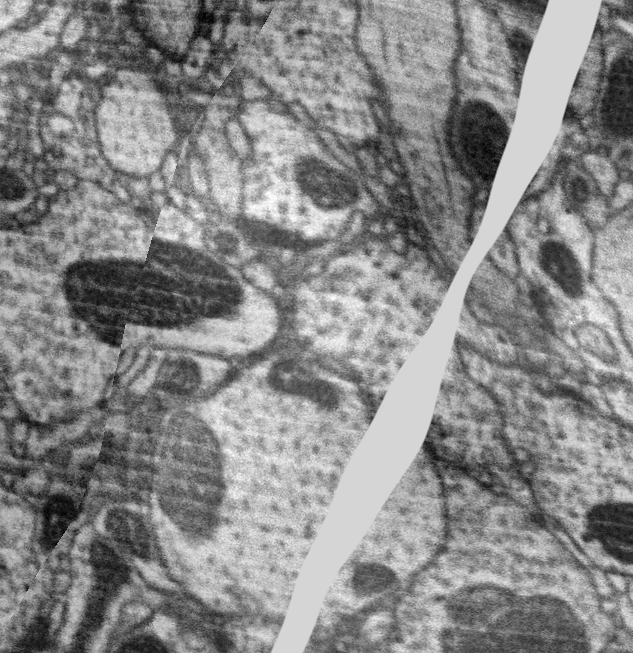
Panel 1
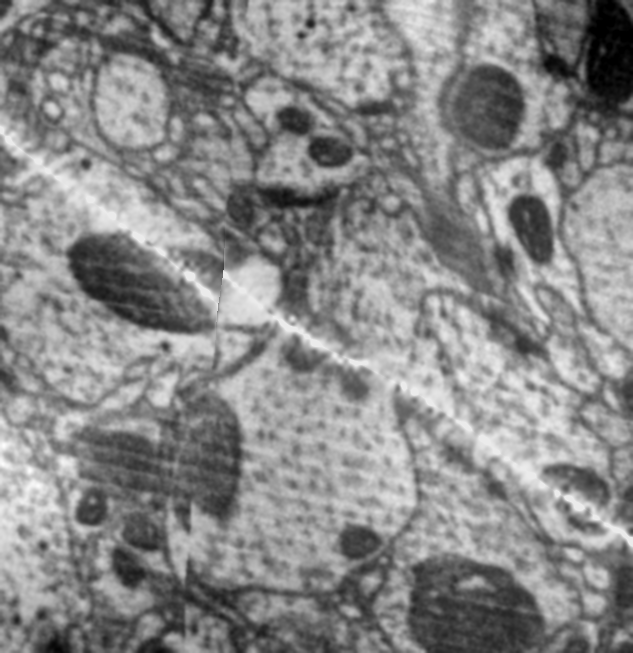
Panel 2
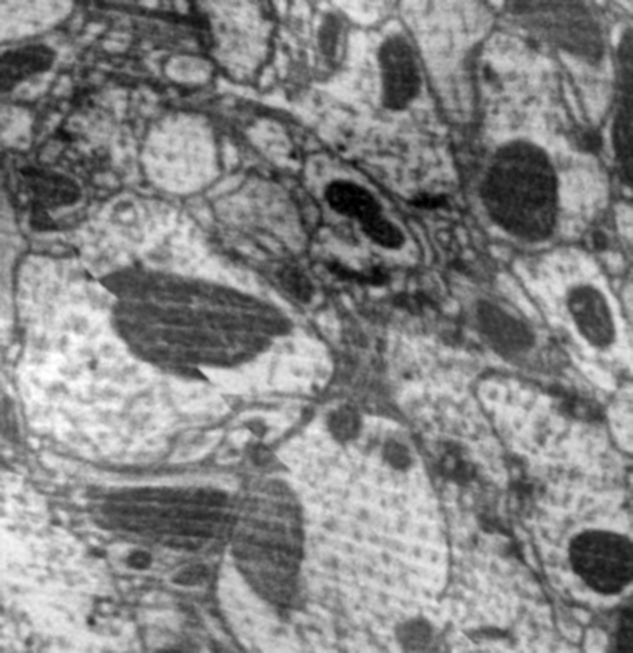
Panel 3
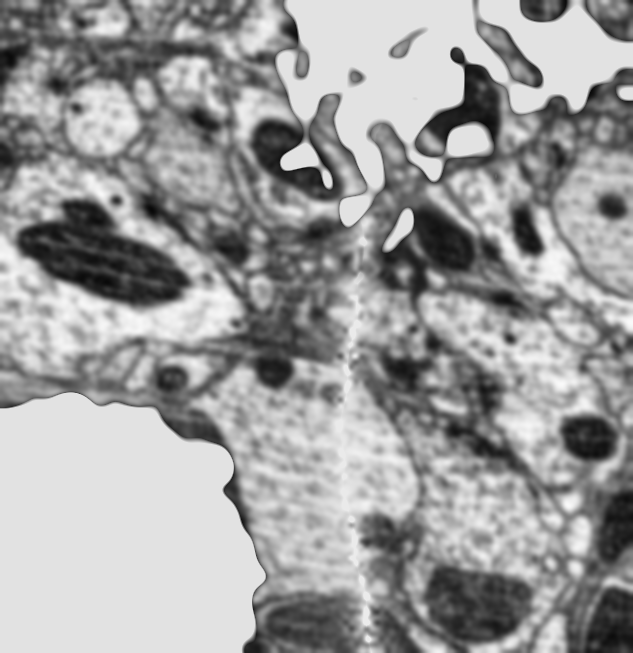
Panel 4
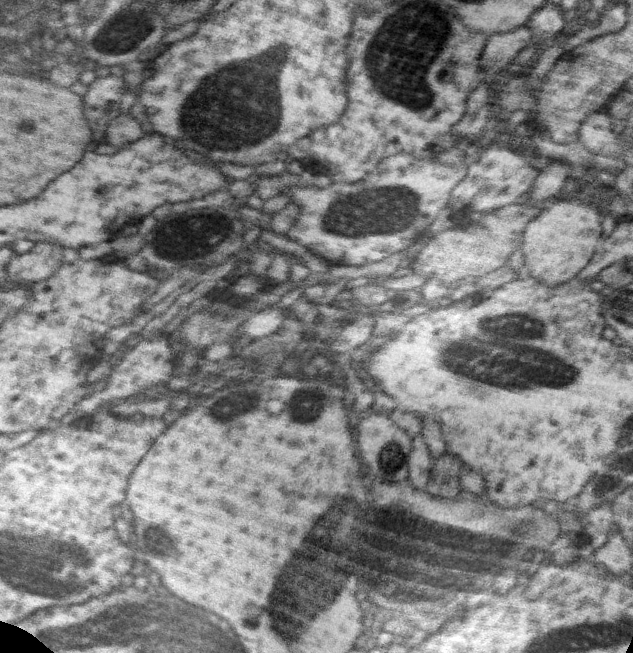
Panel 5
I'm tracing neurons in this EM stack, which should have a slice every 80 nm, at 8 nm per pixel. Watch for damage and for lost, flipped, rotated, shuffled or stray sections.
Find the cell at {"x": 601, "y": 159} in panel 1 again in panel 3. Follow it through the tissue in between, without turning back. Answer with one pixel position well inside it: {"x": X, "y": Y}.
{"x": 628, "y": 221}

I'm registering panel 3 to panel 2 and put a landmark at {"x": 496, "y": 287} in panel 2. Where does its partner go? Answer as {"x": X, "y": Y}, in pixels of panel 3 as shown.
{"x": 556, "y": 367}

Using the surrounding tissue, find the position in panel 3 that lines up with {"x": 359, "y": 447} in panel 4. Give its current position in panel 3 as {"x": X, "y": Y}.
{"x": 406, "y": 532}

